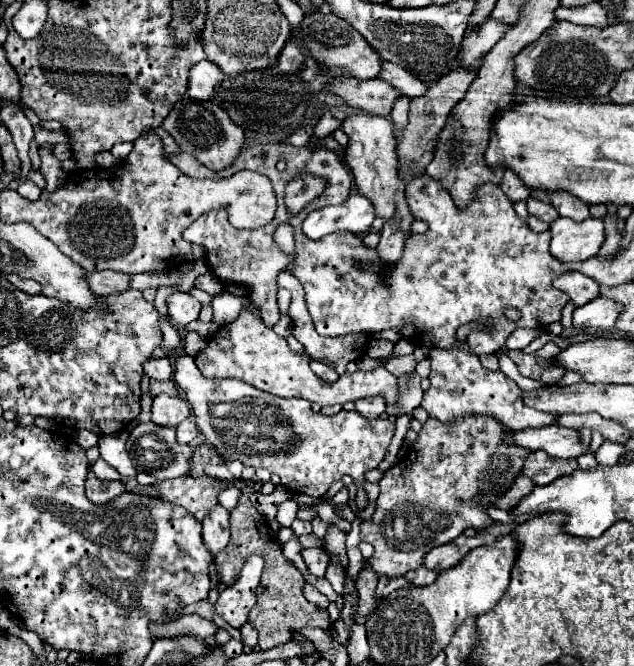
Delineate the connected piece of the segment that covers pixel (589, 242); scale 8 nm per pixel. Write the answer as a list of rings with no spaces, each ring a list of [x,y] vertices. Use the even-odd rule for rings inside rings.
[[[557,218],[549,226],[549,234],[551,254],[559,262],[585,262],[603,244],[603,220],[587,218],[585,222],[573,222],[569,218]]]

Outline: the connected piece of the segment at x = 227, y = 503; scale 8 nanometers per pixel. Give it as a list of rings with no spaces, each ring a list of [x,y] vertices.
[[[234,486],[228,488],[219,494],[219,504],[223,506],[227,511],[231,512],[236,507],[242,494],[242,491]]]

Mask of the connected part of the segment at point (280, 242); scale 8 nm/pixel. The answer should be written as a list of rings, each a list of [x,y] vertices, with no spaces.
[[[279,224],[275,234],[273,234],[273,240],[275,244],[289,256],[293,258],[295,256],[295,242],[293,242],[293,228],[289,224]]]

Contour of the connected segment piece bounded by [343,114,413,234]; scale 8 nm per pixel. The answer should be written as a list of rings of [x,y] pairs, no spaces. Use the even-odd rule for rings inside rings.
[[[351,114],[343,120],[343,132],[349,136],[349,146],[345,148],[345,164],[351,168],[355,176],[355,186],[361,194],[369,196],[369,200],[375,206],[375,214],[389,220],[395,210],[401,214],[401,230],[405,234],[411,234],[411,212],[405,204],[403,196],[403,182],[397,178],[397,140],[393,134],[393,124],[387,118],[373,116],[373,114]]]

